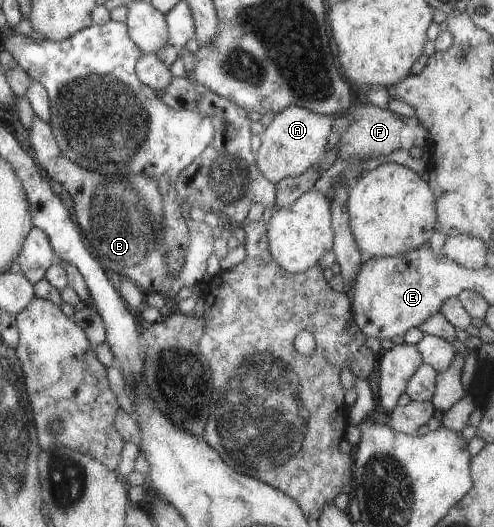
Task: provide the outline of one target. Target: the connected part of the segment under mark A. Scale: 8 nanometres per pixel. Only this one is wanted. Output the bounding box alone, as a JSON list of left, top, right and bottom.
[255,105,333,184]

